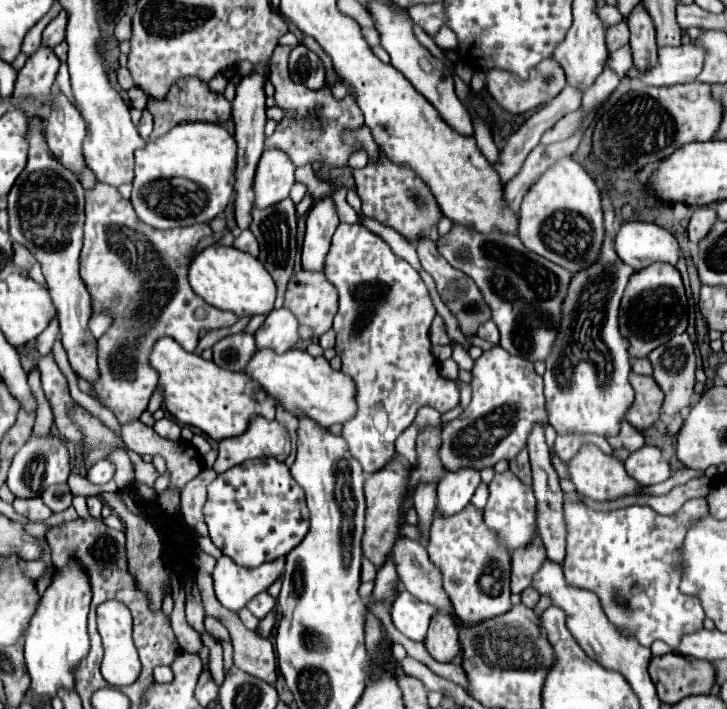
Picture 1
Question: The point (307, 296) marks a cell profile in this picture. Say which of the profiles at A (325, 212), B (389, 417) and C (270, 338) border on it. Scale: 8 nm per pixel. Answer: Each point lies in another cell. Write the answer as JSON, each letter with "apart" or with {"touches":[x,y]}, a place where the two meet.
{"A":{"touches":[313,271]},"B":{"touches":[337,295]},"C":{"touches":[297,319]}}

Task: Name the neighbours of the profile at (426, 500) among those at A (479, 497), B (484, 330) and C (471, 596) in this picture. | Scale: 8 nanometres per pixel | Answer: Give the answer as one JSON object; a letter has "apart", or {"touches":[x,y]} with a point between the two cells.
{"A":"apart","B":"apart","C":{"touches":[431,526]}}

